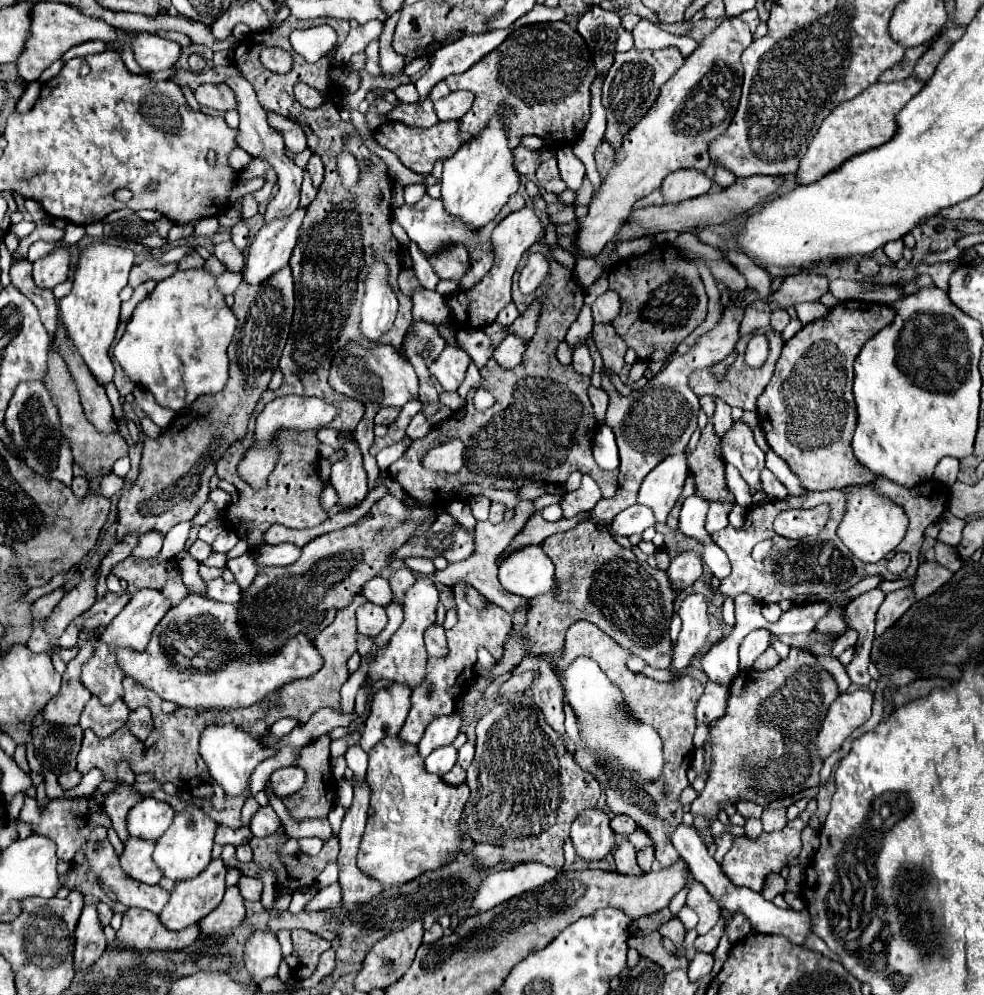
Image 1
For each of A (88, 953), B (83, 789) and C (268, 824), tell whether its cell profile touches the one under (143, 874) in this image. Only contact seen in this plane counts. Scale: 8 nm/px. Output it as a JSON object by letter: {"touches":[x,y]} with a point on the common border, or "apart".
{"A":"apart","B":"apart","C":"apart"}

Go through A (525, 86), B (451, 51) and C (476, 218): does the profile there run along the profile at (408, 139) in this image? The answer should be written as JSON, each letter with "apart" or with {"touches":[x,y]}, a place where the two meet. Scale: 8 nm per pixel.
{"A":{"touches":[459,129]},"B":"apart","C":{"touches":[453,153]}}

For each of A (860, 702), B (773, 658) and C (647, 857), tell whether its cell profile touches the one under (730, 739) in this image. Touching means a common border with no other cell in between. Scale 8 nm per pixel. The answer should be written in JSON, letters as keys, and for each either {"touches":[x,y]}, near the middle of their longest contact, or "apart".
{"A":{"touches":[821,727]},"B":{"touches":[768,668]},"C":"apart"}

